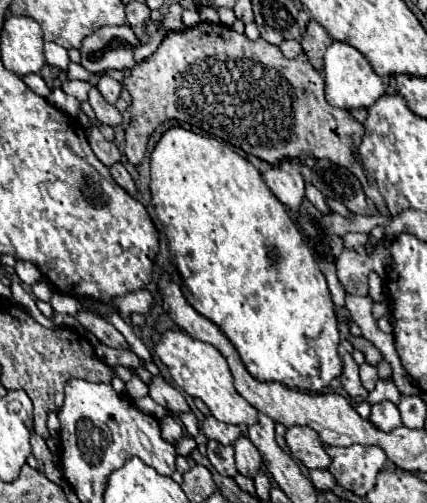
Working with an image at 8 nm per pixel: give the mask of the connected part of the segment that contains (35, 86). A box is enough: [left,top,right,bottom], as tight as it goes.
[22,74,50,96]

